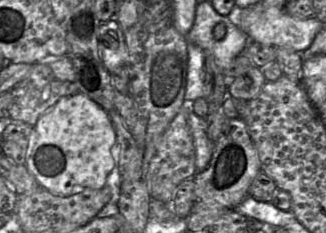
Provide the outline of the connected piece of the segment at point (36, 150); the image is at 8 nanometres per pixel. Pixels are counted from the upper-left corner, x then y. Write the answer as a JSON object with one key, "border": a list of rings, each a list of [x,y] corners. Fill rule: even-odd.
{"border":[[[80,92],[60,98],[34,125],[25,166],[40,187],[53,194],[71,196],[85,188],[101,189],[118,165],[119,145],[108,112]]]}

